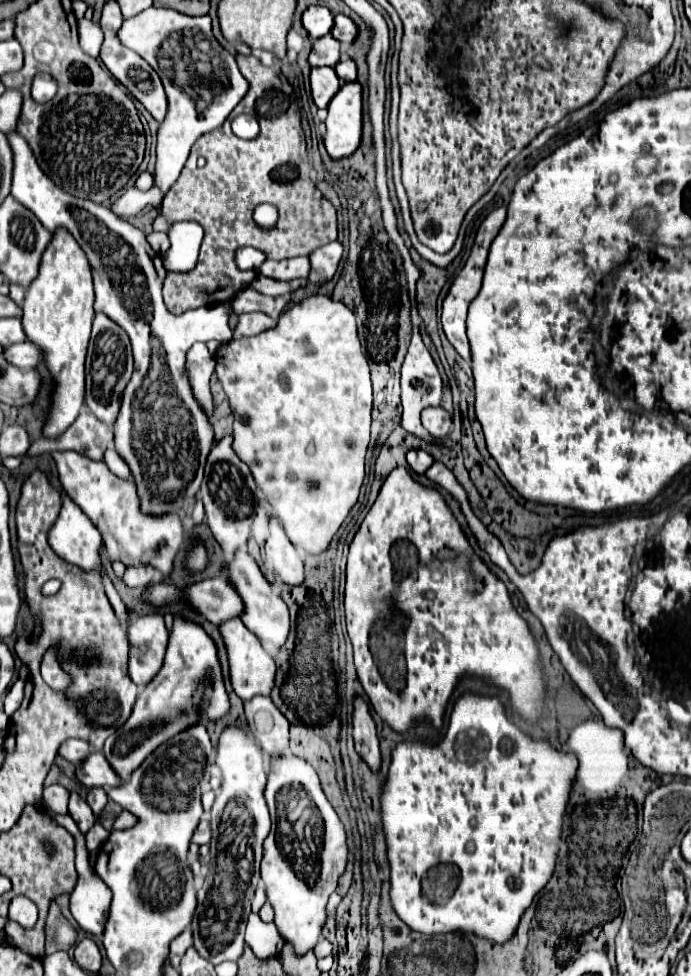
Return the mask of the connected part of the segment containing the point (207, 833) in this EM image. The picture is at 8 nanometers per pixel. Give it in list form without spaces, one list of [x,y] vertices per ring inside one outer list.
[[[204,820],[200,821],[199,825],[197,826],[192,836],[192,841],[201,846],[203,844],[209,843],[211,838],[212,838],[212,832],[210,823]]]

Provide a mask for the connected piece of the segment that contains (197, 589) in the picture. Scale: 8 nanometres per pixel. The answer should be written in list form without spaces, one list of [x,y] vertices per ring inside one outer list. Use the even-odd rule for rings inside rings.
[[[226,574],[192,584],[186,594],[192,606],[214,624],[226,622],[228,618],[240,618],[244,612],[244,600],[236,594],[236,588],[228,582]]]

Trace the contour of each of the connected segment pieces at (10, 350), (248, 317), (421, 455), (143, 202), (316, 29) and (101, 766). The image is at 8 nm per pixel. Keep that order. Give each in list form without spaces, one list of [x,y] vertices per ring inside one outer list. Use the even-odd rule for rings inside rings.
[[[20,342],[4,348],[4,356],[8,362],[22,370],[32,370],[42,364],[42,350],[34,342]]]
[[[250,312],[250,314],[240,314],[238,326],[234,330],[234,338],[248,338],[248,336],[256,336],[264,330],[270,330],[272,326],[276,326],[276,320],[272,320],[268,314],[264,312]]]
[[[410,450],[406,454],[406,460],[408,460],[408,466],[418,474],[424,474],[428,470],[428,466],[432,466],[432,462],[434,462],[434,458],[424,450]]]
[[[130,186],[124,196],[120,196],[114,204],[112,210],[118,216],[136,216],[144,206],[152,204],[158,206],[162,202],[162,192],[158,186],[152,186],[150,190],[138,190],[136,186]]]
[[[316,4],[316,6],[310,6],[302,14],[302,24],[308,30],[310,38],[316,40],[316,38],[322,38],[322,36],[330,34],[330,30],[334,26],[334,14],[326,6]]]
[[[92,752],[80,770],[76,770],[78,780],[86,786],[100,786],[100,788],[116,788],[120,786],[120,778],[116,778],[116,770],[112,770],[112,766],[108,766],[108,760],[104,758],[102,752]]]

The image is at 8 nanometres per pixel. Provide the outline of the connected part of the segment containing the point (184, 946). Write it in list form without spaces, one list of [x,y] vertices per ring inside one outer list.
[[[186,928],[180,936],[176,936],[176,938],[172,940],[172,944],[170,944],[170,954],[172,954],[172,956],[182,956],[190,946],[192,946],[192,930]]]

